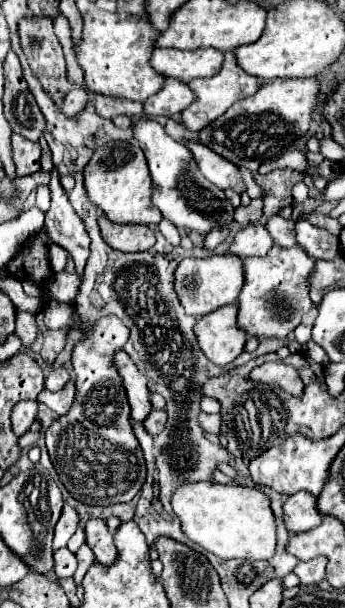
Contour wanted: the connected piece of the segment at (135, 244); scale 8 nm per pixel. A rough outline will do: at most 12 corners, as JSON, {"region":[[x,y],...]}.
{"region":[[99,214],[103,240],[121,252],[155,244],[149,226],[111,222]]}

